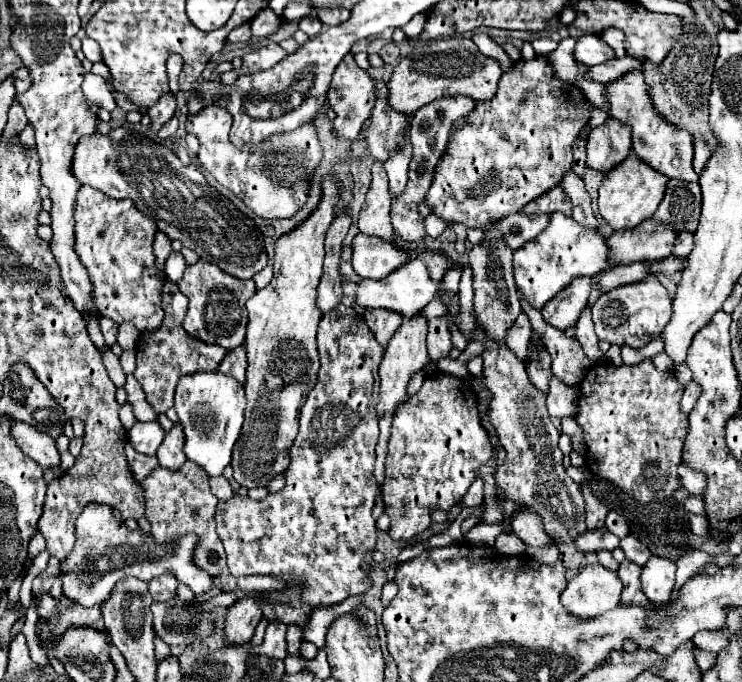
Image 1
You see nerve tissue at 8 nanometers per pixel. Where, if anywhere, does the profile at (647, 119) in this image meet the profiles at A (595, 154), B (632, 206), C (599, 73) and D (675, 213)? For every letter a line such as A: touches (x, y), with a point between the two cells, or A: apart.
A: touches (630, 130)
B: touches (650, 166)
C: touches (623, 75)
D: touches (684, 179)

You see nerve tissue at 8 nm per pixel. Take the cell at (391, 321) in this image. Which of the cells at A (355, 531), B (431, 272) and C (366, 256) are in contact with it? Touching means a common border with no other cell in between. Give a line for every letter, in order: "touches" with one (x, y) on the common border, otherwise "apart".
A: touches (372, 334)
B: touches (386, 309)
C: apart

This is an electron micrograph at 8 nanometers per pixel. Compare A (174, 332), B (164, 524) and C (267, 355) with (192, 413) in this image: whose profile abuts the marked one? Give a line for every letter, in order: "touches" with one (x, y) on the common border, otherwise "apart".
A: touches (185, 375)
B: touches (200, 466)
C: touches (242, 424)

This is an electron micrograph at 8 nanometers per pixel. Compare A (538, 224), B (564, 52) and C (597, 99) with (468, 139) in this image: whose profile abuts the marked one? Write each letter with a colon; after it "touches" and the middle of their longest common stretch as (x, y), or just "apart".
A: touches (510, 213)
B: touches (555, 75)
C: touches (583, 94)

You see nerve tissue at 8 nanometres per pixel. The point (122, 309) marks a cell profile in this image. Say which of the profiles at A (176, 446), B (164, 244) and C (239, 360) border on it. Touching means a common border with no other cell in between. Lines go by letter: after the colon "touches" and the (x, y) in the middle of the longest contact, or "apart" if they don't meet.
A: apart
B: touches (155, 259)
C: apart

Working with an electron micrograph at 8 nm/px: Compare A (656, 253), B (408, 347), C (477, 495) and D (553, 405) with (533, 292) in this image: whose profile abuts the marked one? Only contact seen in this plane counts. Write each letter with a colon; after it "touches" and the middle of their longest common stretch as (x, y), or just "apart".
A: touches (609, 253)
B: apart
C: apart
D: apart

